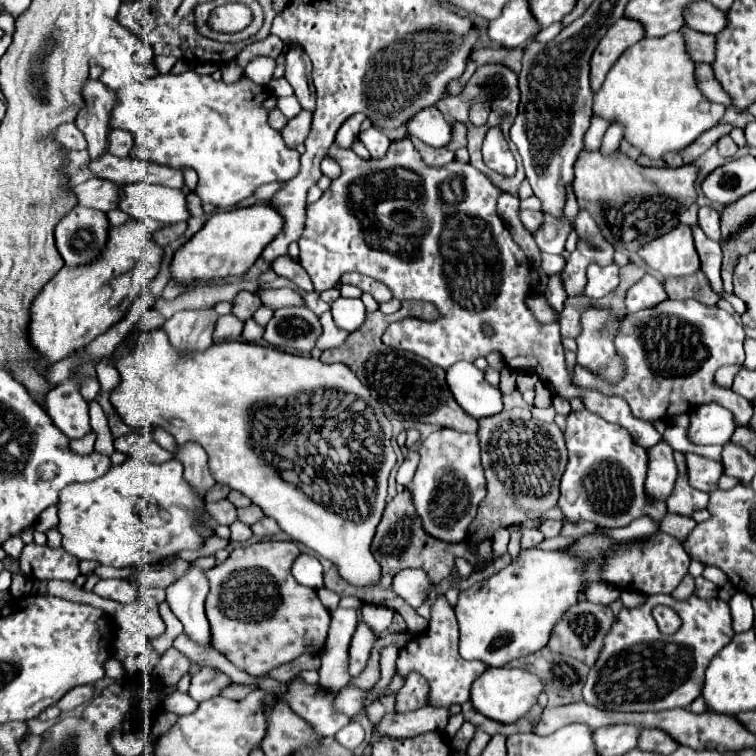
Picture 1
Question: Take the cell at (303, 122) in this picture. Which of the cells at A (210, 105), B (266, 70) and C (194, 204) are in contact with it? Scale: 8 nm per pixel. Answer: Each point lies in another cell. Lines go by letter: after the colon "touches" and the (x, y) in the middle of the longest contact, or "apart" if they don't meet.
A: touches (285, 143)
B: apart
C: apart

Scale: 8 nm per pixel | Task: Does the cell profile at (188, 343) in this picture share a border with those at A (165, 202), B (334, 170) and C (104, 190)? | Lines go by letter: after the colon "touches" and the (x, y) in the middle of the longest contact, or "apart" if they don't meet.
A: apart
B: apart
C: apart

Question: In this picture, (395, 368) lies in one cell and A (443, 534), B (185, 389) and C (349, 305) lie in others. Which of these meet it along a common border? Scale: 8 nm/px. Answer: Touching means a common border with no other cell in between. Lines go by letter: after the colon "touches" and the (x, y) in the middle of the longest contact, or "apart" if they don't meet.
A: touches (458, 430)
B: touches (361, 382)
C: touches (361, 325)

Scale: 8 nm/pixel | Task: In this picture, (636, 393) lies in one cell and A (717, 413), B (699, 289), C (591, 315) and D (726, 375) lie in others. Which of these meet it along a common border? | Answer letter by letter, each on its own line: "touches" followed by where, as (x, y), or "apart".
A: touches (719, 404)
B: touches (695, 300)
C: touches (617, 352)
D: touches (719, 368)

